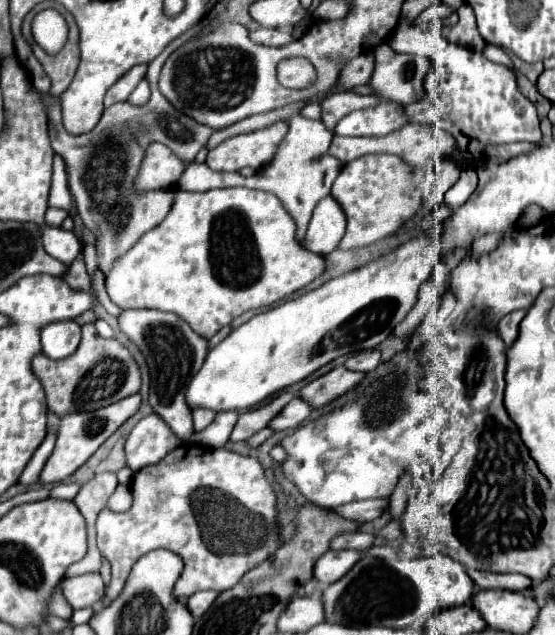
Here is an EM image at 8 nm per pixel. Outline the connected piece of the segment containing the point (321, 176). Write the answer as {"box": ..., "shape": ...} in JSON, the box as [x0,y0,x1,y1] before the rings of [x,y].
{"box":[242,115,342,247],"shape":[[[294,115],[288,119],[288,125],[290,129],[286,137],[280,141],[274,159],[264,169],[258,169],[252,177],[244,177],[242,185],[276,195],[284,205],[284,209],[290,213],[290,217],[296,221],[296,239],[300,247],[304,247],[304,235],[308,221],[312,217],[312,209],[322,197],[330,195],[332,183],[342,169],[342,161],[338,161],[334,155],[328,153],[332,143],[332,133],[320,121]]]}

